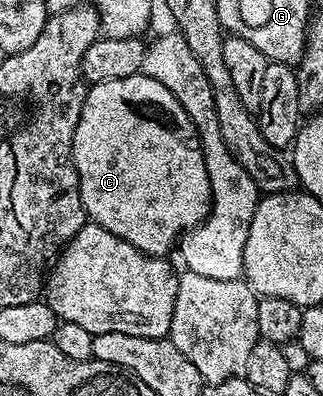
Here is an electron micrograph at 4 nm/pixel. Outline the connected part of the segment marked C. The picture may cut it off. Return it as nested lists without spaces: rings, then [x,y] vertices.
[[[141,72],[124,80],[95,82],[87,89],[84,108],[74,129],[72,152],[78,173],[78,191],[87,219],[108,228],[112,236],[128,240],[140,252],[166,256],[188,230],[206,221],[210,214],[210,181],[196,128],[180,108],[180,100]]]

